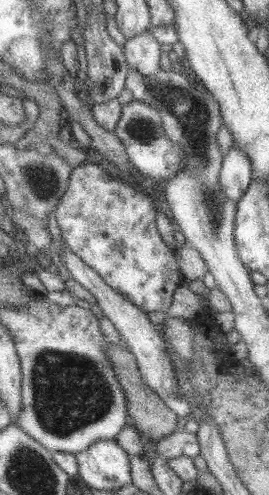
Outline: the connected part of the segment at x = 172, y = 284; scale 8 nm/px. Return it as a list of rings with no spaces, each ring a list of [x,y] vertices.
[[[84,163],[73,169],[68,191],[62,196],[55,211],[64,244],[80,255],[118,293],[125,295],[146,314],[152,311],[167,312],[172,307],[178,287],[188,283],[182,275],[176,251],[164,243],[158,231],[158,210],[154,202],[154,196],[145,186],[130,186],[112,177],[112,173],[106,173],[100,165]]]

